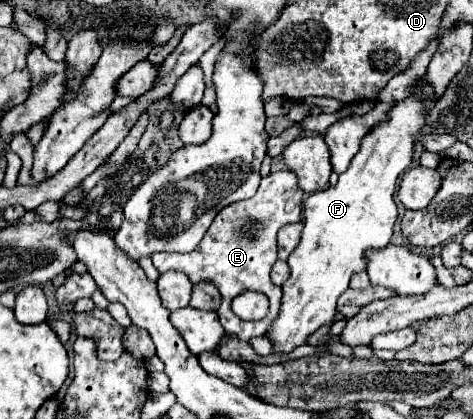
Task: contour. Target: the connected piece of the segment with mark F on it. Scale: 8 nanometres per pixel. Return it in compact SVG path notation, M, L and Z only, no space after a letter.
M424 79L414 81L410 87L410 95L396 103L386 115L388 121L380 121L380 125L374 125L366 137L362 137L360 151L350 161L350 167L340 173L338 183L328 187L326 191L312 193L304 203L304 231L300 247L292 251L288 257L290 265L290 279L282 285L284 297L280 315L274 321L274 325L268 329L270 339L274 341L274 351L290 353L294 347L304 345L306 337L314 333L318 327L332 323L332 317L336 313L336 301L338 297L350 287L350 279L354 273L366 271L366 251L370 249L384 249L392 237L392 227L396 221L396 203L394 203L394 189L398 175L412 163L414 155L414 141L416 133L422 131L426 125L428 113L436 105L436 93Z

